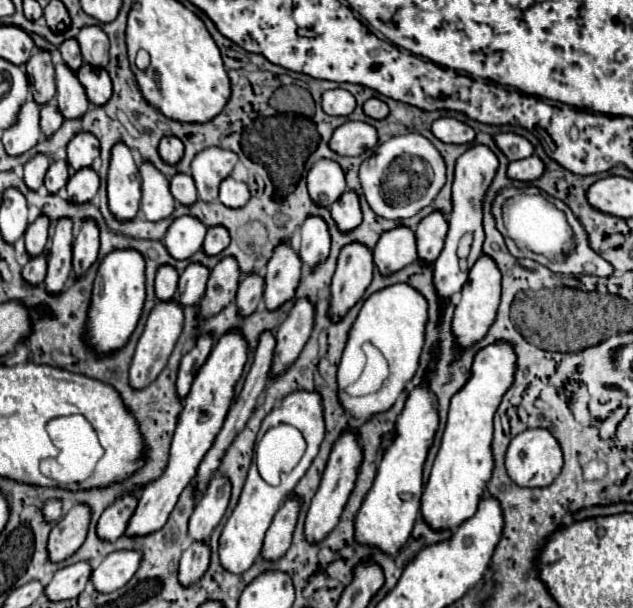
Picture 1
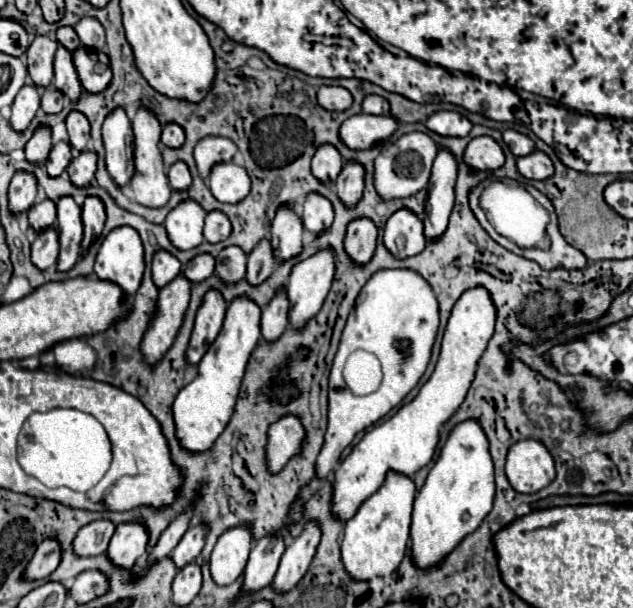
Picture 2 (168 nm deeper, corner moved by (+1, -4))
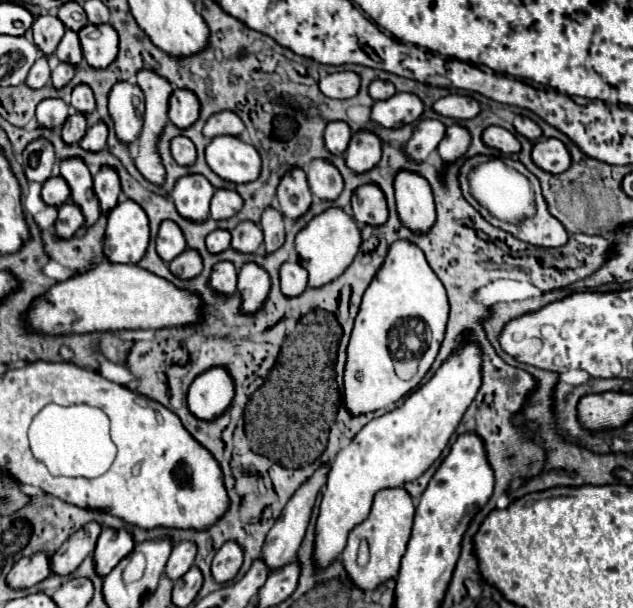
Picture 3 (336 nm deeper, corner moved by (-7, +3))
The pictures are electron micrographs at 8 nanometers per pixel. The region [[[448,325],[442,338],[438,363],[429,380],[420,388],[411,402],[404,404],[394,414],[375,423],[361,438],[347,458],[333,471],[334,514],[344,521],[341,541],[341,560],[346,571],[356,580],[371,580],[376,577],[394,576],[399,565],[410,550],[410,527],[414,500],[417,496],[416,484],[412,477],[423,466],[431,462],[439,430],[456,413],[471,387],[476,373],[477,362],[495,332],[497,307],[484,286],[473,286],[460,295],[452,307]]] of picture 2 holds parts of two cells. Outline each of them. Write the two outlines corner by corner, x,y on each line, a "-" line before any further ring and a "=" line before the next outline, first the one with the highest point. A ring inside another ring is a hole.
473,286
460,295
451,313
442,338
440,357
429,380
414,400
404,404
390,418
367,429
350,455
333,471
332,510
340,520
349,520
356,514
360,504
382,486
389,470
413,477
431,462
439,442
439,430
464,401
473,383
477,362
494,335
497,307
484,286
=
389,470
382,486
369,496
356,511
344,521
341,541
341,560
346,571
356,580
394,576
410,550
410,527
416,484
412,477

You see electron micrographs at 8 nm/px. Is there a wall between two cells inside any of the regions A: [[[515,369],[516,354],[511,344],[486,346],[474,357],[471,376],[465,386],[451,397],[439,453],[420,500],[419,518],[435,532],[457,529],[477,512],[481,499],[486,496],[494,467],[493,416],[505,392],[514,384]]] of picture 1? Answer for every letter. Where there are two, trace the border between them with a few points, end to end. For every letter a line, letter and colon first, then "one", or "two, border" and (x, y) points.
A: one

